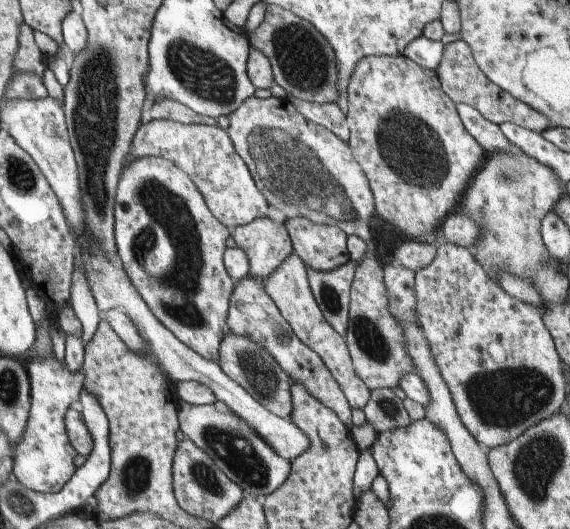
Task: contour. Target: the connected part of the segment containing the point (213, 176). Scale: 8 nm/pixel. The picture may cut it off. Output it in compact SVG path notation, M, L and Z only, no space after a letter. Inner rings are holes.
M151 119L145 124L139 124L130 148L134 160L159 157L172 162L184 172L201 193L211 214L229 231L255 218L274 217L246 164L235 152L229 135L217 124L184 125L174 120Z

